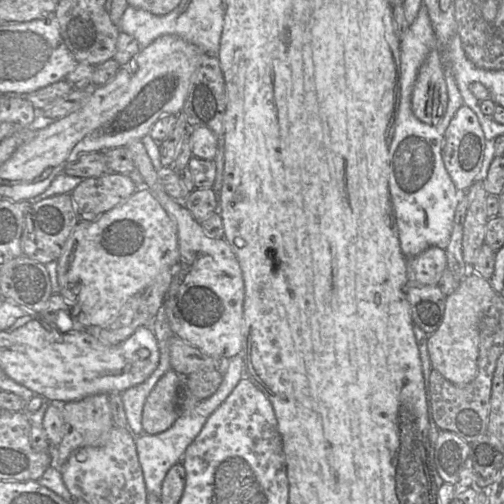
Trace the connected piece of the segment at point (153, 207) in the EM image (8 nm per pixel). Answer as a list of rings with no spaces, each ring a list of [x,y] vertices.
[[[136,190],[122,203],[92,222],[79,222],[70,234],[58,258],[60,295],[86,314],[91,325],[102,327],[114,319],[126,302],[145,290],[164,271],[175,270],[180,252],[177,228],[151,192]]]

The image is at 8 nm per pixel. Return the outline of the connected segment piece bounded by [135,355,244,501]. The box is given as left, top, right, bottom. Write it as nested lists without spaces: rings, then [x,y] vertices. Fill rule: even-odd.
[[[243,355],[229,359],[225,362],[222,383],[212,396],[199,402],[191,410],[180,413],[175,423],[166,431],[159,434],[141,434],[135,436],[138,459],[142,467],[148,494],[160,496],[161,501],[162,483],[167,472],[173,465],[182,461],[186,449],[201,432],[207,419],[228,398],[239,381],[243,378],[243,368]]]

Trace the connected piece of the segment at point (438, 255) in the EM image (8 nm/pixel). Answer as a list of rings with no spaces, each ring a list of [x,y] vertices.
[[[431,246],[414,257],[408,257],[406,266],[408,280],[437,285],[447,268],[445,249]]]

